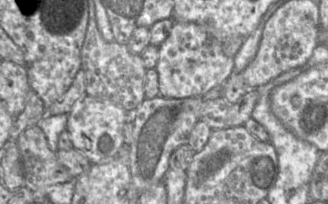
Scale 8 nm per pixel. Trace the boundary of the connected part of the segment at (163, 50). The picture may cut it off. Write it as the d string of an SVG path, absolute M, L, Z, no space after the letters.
M175 21L167 38L158 47L155 70L159 95L162 97L199 97L223 85L234 72L234 60L223 53L221 43L205 27L193 22Z

